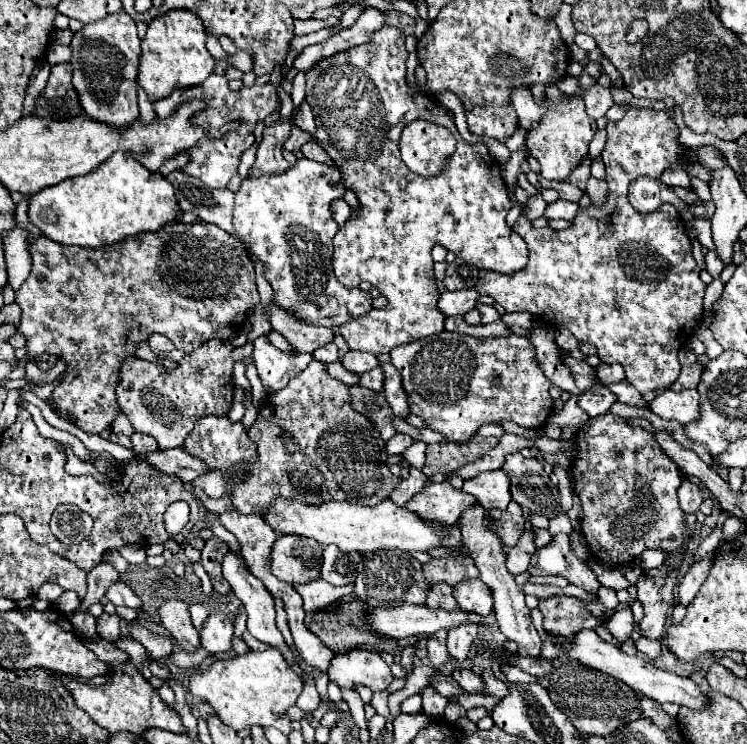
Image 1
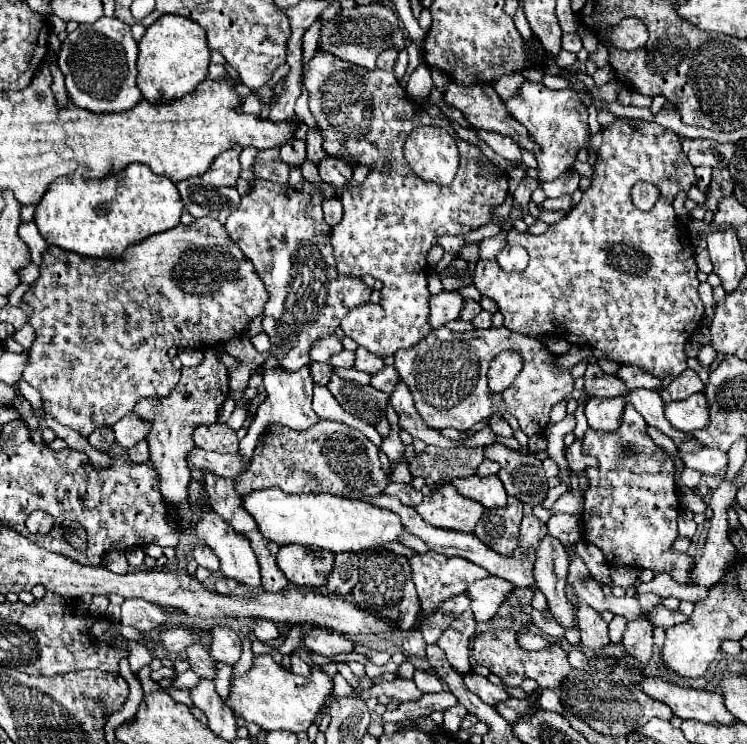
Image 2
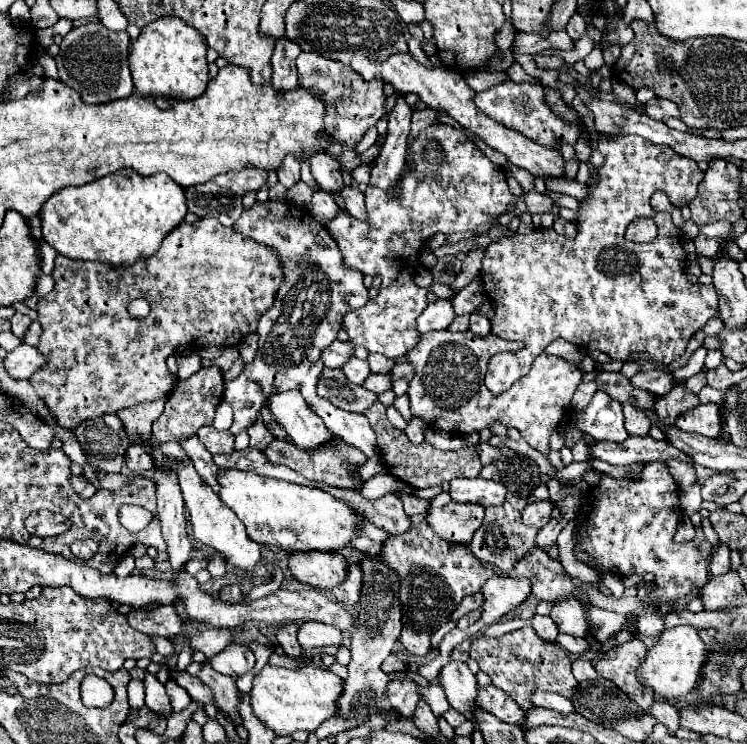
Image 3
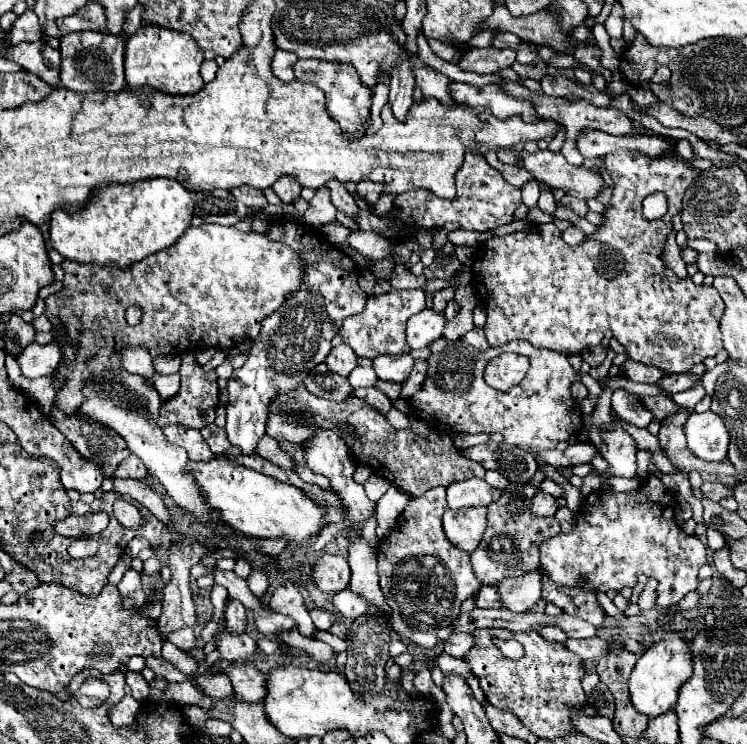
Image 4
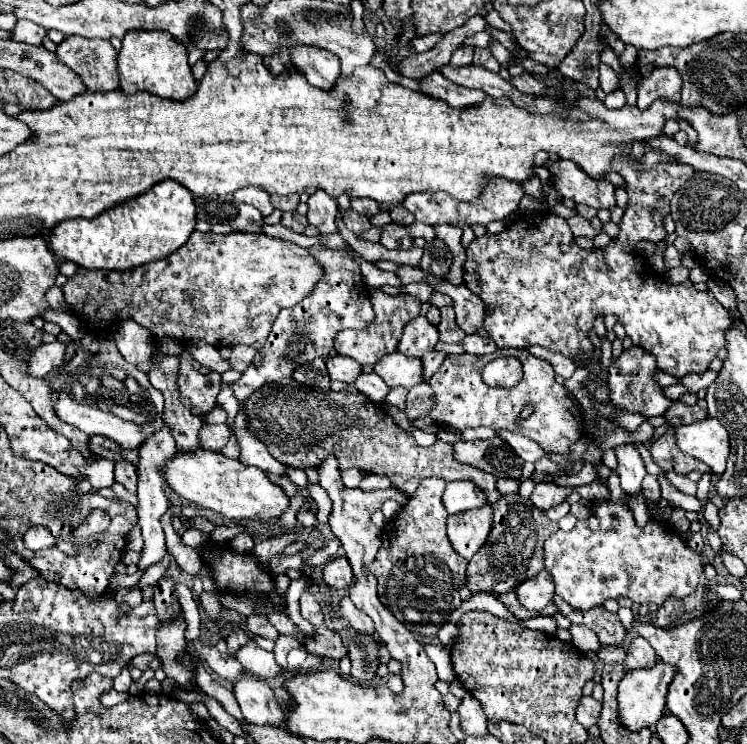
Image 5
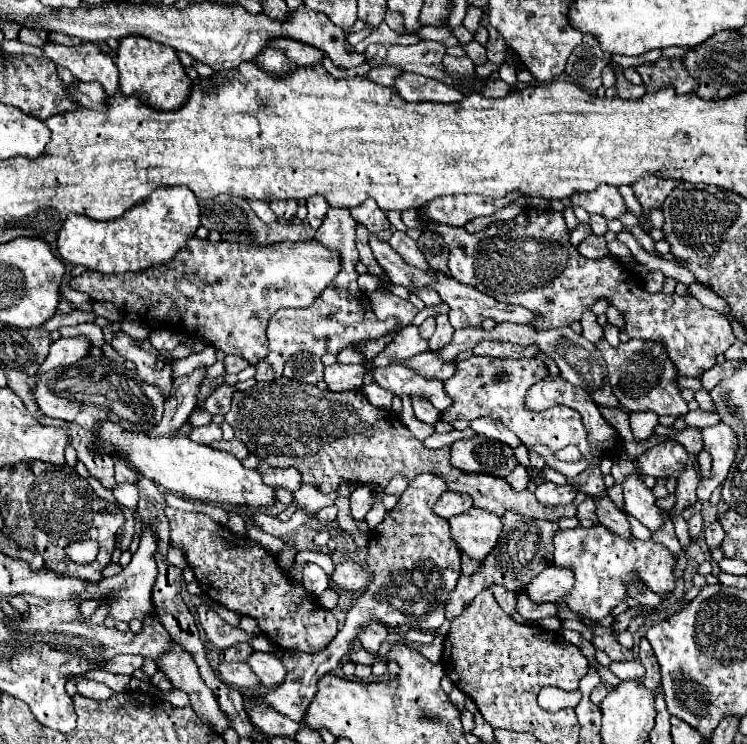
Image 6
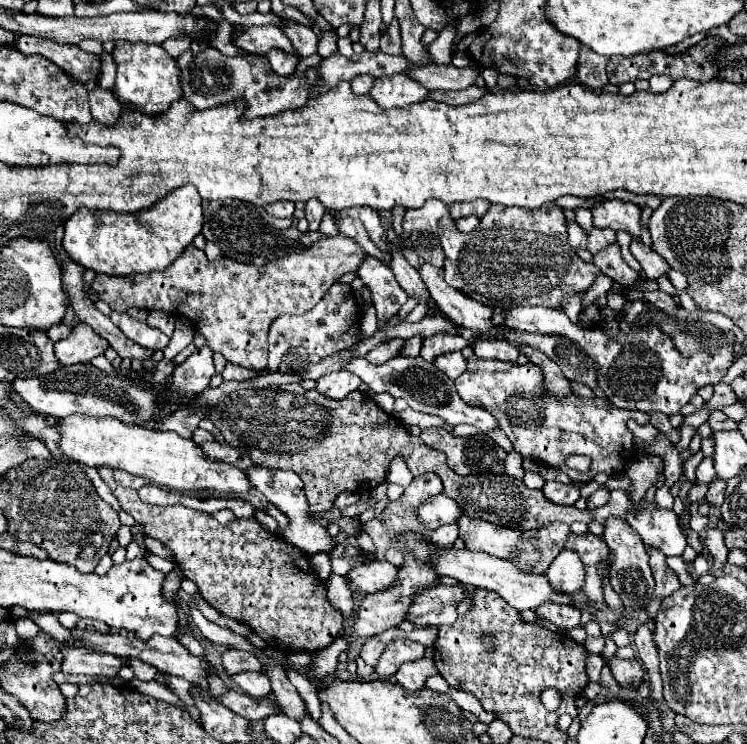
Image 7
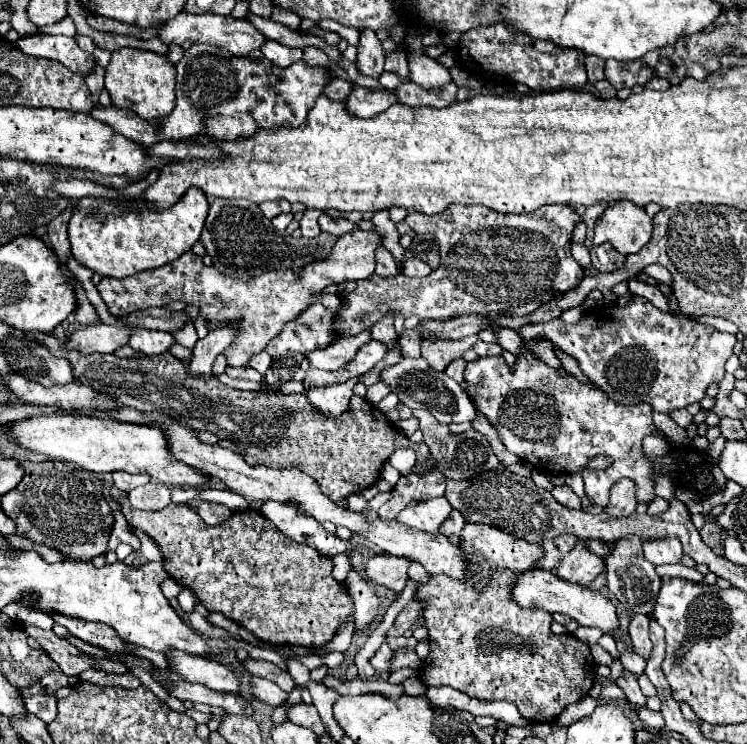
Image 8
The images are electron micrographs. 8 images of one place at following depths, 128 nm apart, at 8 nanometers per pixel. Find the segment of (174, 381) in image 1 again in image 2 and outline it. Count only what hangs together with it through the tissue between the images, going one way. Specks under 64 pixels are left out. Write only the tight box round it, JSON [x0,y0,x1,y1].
[136,350,228,510]

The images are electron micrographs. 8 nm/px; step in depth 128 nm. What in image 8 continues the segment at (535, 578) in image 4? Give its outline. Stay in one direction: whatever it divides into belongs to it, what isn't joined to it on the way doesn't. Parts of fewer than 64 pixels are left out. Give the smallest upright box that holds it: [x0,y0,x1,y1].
[556,542,604,586]

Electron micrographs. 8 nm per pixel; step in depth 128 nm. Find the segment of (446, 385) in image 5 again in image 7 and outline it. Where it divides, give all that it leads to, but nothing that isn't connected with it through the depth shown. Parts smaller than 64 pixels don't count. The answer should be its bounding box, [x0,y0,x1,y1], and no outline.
[456,358,650,482]

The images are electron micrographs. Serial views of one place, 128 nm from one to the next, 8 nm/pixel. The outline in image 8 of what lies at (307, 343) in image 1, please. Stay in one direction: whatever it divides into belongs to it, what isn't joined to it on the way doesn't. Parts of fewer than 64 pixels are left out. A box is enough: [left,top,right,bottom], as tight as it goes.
[308,378,358,418]

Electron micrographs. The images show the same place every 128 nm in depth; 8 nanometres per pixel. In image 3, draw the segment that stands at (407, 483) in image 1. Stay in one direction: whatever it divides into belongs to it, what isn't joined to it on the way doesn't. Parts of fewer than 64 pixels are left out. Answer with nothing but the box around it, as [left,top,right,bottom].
[380,494,494,656]

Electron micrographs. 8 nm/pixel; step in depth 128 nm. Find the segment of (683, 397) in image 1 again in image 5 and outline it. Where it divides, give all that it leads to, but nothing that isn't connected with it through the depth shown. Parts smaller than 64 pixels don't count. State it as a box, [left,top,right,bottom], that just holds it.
[676,418,730,474]

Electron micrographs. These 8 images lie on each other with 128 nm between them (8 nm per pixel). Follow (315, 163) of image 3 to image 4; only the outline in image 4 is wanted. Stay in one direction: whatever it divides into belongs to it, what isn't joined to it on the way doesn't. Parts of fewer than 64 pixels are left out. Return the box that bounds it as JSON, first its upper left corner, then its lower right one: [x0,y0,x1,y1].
[328,182,358,218]

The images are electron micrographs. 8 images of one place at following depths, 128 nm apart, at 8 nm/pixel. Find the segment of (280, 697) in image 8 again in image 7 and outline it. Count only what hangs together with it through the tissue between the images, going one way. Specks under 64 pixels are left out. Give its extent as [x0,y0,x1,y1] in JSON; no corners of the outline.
[232,672,272,698]

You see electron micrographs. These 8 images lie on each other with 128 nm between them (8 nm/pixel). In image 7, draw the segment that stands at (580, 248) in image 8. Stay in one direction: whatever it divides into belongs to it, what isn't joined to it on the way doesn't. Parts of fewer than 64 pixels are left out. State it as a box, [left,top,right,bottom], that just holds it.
[568,222,586,250]

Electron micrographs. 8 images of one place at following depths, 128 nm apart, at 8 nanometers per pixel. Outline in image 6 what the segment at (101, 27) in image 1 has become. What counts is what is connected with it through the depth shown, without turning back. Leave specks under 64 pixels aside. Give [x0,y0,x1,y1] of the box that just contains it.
[42,42,118,96]

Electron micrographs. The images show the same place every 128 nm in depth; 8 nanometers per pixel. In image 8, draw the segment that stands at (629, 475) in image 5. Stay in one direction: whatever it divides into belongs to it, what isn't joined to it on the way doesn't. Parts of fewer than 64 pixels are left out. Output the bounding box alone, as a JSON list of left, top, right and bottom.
[644,542,684,566]

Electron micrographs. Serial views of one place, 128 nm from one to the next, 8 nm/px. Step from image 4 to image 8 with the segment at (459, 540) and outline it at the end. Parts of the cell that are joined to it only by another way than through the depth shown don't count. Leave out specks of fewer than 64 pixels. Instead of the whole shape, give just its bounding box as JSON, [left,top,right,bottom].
[416,524,596,722]

